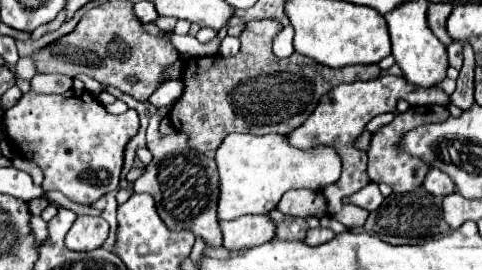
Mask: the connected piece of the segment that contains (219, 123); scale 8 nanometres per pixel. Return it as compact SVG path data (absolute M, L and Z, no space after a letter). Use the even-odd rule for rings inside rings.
M249 21L239 37L241 49L237 55L209 55L197 60L191 57L190 76L181 76L184 92L170 109L169 120L174 129L191 135L191 147L195 151L215 151L229 133L287 135L307 121L319 99L333 87L381 75L375 63L333 69L299 53L277 59L271 51L271 41L279 31L281 23L277 21Z

